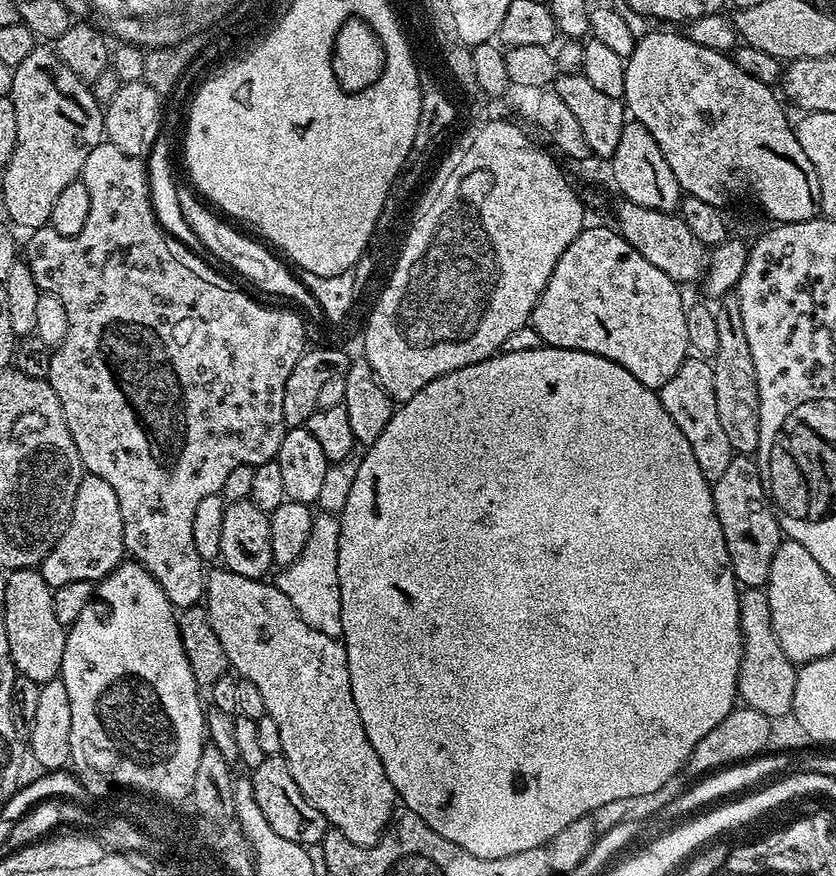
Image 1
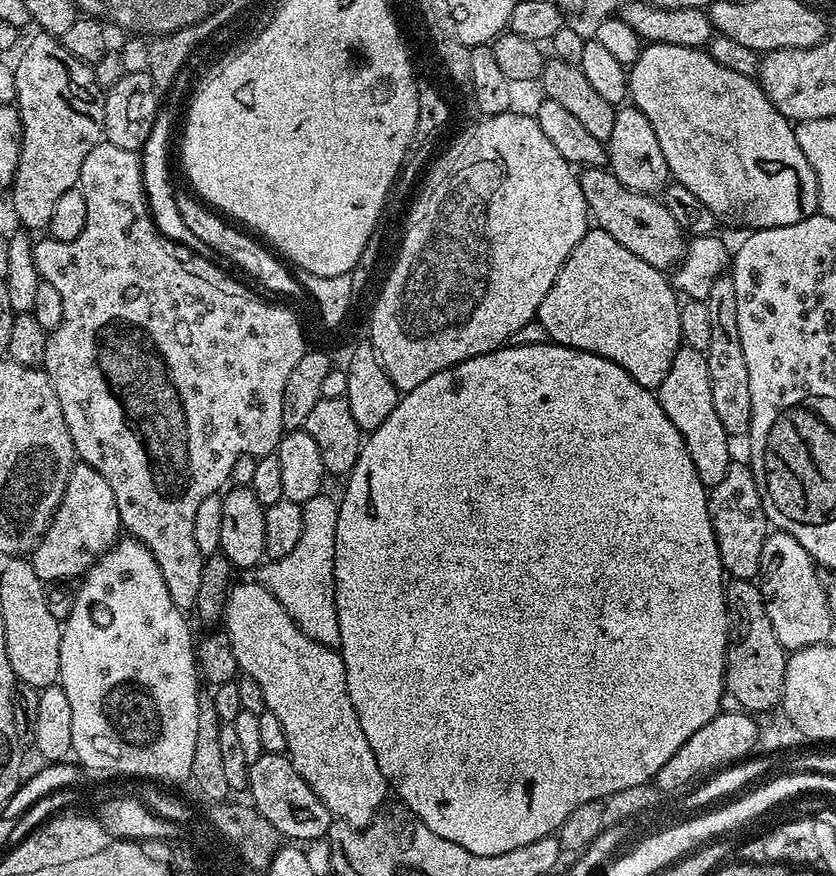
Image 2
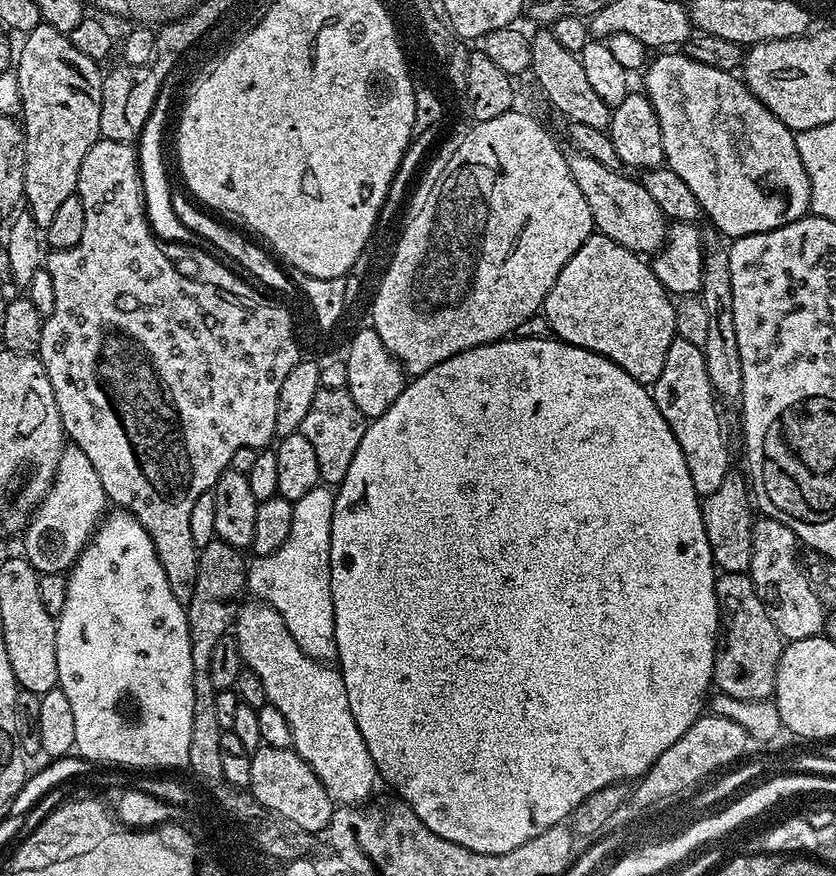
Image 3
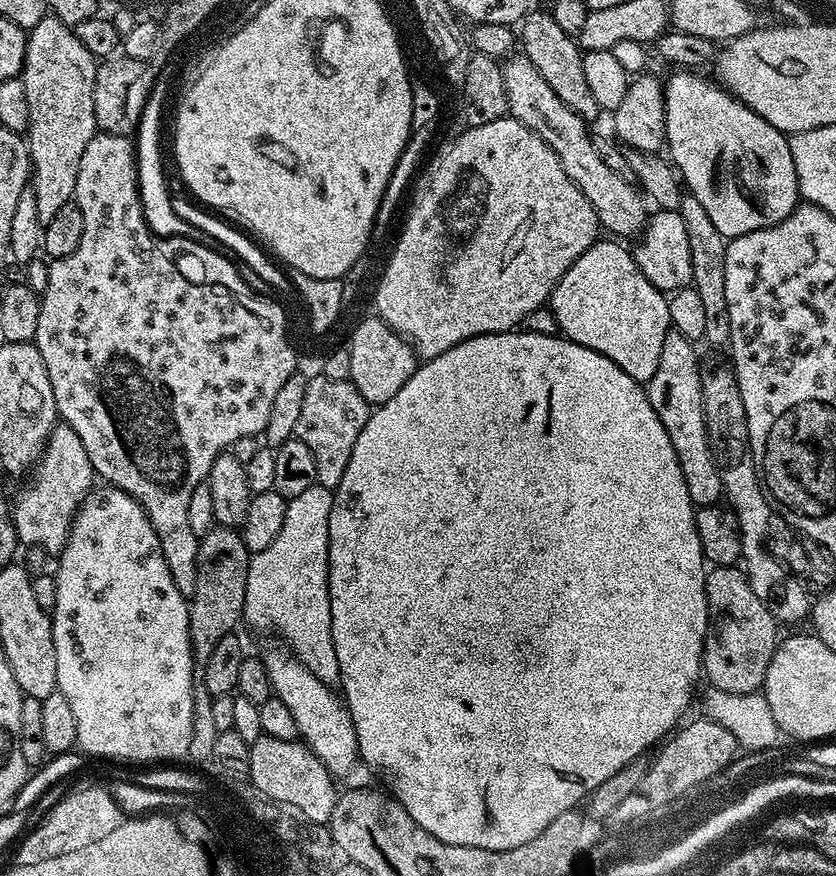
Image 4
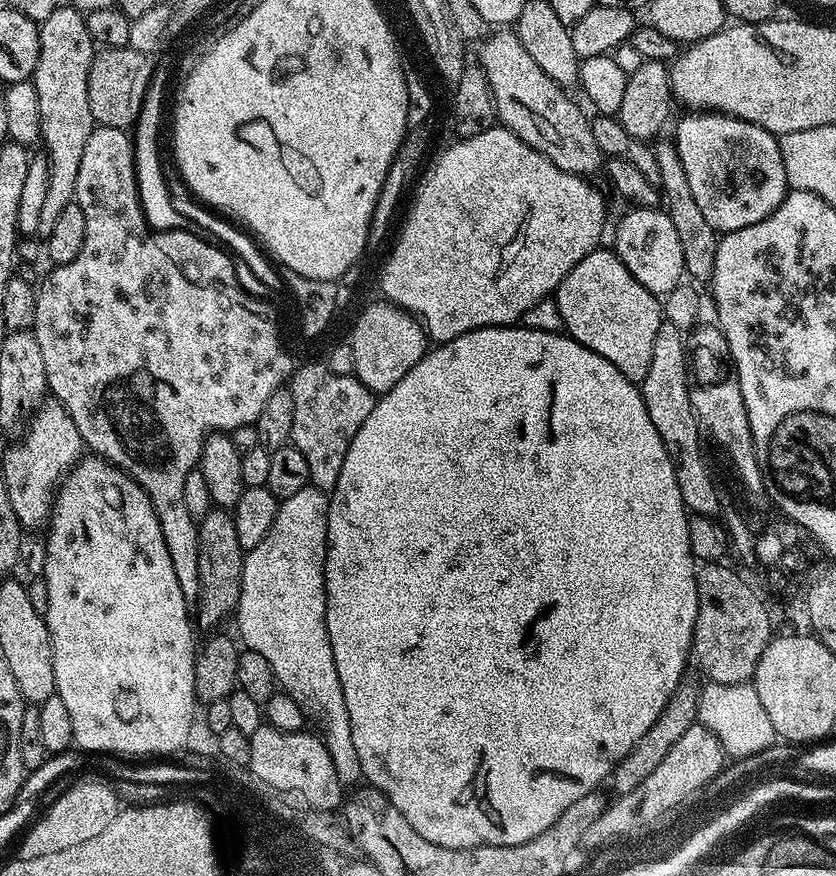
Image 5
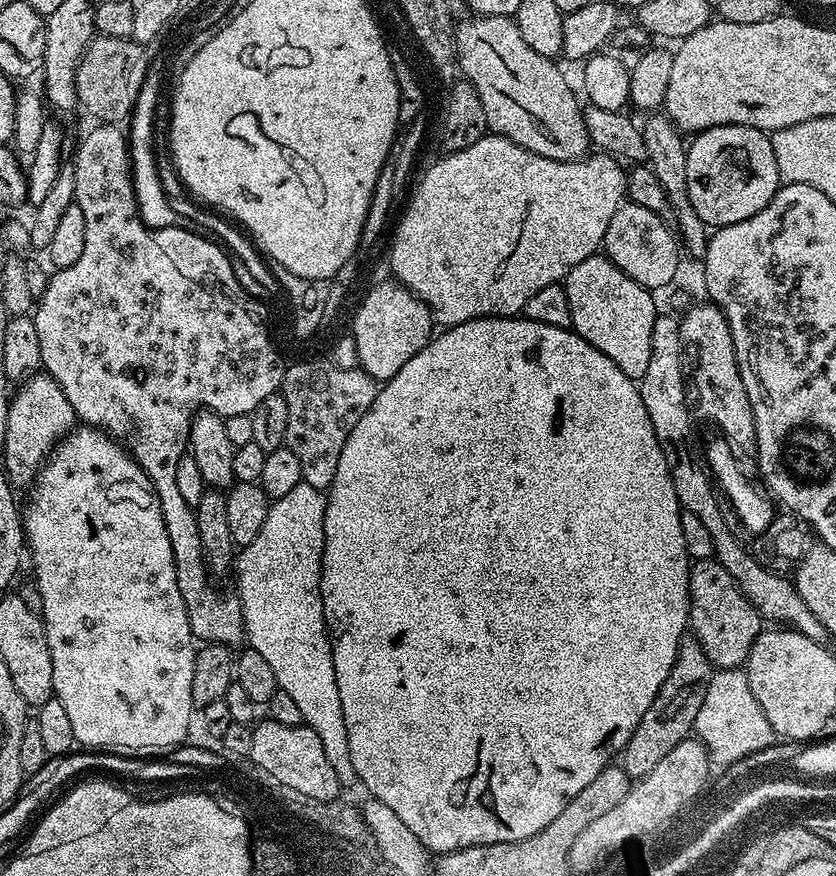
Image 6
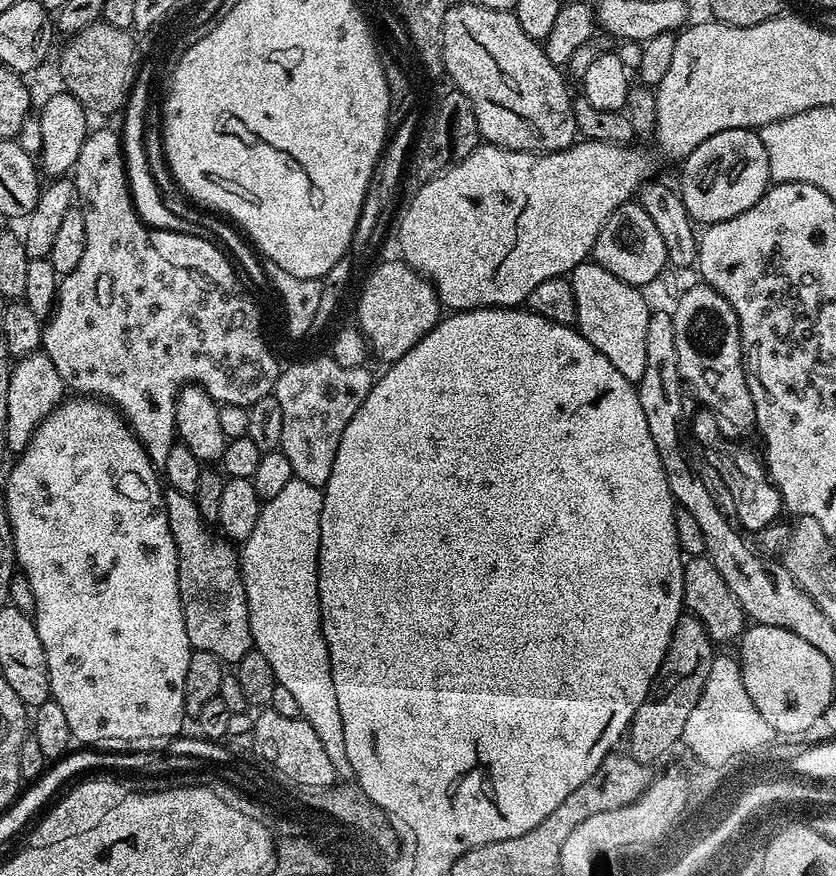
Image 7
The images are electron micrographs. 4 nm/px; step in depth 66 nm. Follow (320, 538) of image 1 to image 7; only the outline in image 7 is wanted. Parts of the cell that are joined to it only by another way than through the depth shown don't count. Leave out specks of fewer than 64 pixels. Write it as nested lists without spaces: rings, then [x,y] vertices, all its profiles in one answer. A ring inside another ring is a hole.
[[[295,478],[286,482],[279,494],[261,503],[258,522],[250,538],[243,540],[238,555],[255,651],[270,662],[277,684],[286,686],[296,699],[300,719],[310,722],[314,734],[318,734],[337,777],[348,782],[353,779],[352,767],[350,758],[346,758],[342,714],[334,695],[330,654],[320,621],[318,562],[323,497],[323,491],[310,486],[310,482]]]

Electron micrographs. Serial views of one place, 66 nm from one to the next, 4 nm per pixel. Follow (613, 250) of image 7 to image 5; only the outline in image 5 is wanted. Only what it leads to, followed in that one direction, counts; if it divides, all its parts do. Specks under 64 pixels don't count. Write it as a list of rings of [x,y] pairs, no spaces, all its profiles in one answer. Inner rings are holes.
[[[660,208],[627,209],[629,212],[616,224],[616,237],[611,247],[618,258],[650,290],[657,298],[670,294],[685,279],[684,259],[682,258],[682,242],[678,242],[678,230],[674,230],[674,222],[670,222],[667,211]]]

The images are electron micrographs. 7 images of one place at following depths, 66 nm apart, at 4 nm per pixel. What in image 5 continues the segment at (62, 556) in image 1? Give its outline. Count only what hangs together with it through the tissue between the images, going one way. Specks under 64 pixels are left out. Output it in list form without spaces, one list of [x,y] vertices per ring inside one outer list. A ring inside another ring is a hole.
[[[55,402],[45,403],[37,408],[22,435],[24,437],[17,444],[10,445],[4,452],[2,478],[6,482],[10,506],[14,506],[14,514],[21,529],[44,530],[52,518],[52,506],[60,481],[85,455],[84,439],[82,434],[78,434],[78,426],[74,426],[74,418],[70,418],[63,406]]]

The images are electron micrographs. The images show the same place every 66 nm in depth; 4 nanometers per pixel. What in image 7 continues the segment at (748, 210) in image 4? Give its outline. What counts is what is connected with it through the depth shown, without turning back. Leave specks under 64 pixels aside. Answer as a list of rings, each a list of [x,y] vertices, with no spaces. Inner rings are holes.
[[[735,128],[722,130],[722,134],[714,134],[714,138],[706,138],[702,146],[694,149],[682,161],[684,169],[680,172],[678,191],[686,210],[697,225],[707,226],[726,222],[726,218],[734,218],[742,214],[742,210],[750,210],[758,198],[770,186],[770,162],[766,158],[766,146],[762,146],[759,131],[751,128]]]

